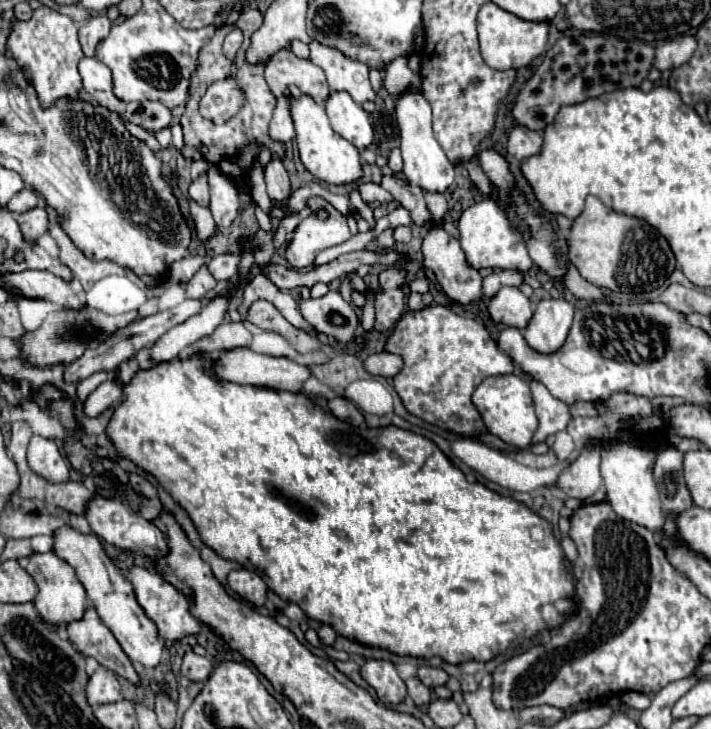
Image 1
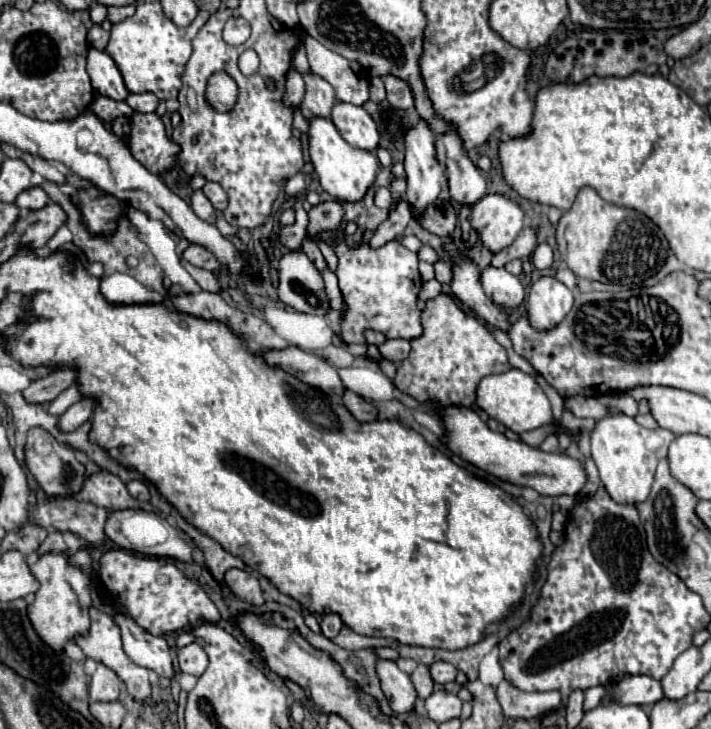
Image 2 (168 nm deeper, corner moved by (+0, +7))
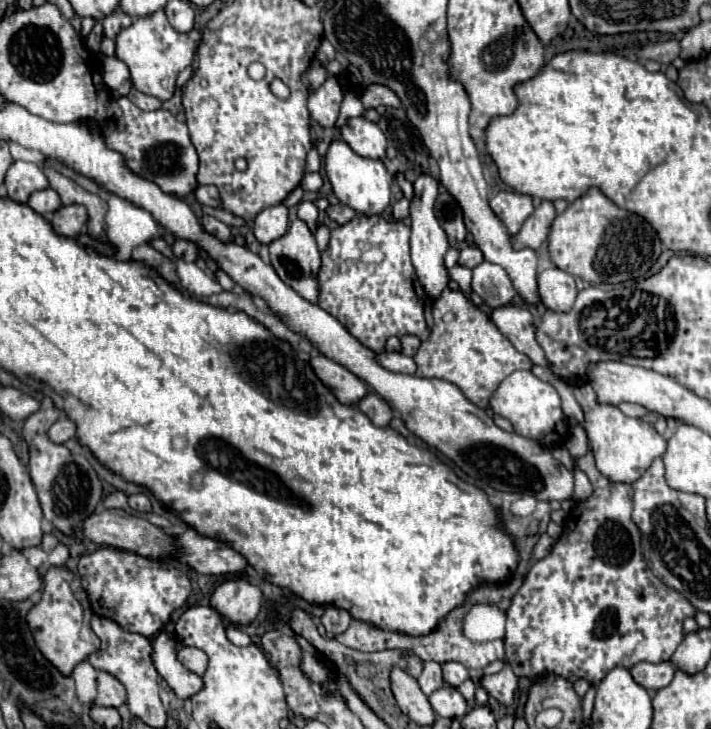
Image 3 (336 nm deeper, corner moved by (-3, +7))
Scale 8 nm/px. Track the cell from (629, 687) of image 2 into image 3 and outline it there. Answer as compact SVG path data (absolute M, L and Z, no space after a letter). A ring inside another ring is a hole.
M639 662L631 668L631 674L635 678L635 682L639 682L641 686L645 686L647 690L659 690L663 686L667 686L673 680L675 668L673 664L667 662L659 662L659 664L651 664L651 662Z

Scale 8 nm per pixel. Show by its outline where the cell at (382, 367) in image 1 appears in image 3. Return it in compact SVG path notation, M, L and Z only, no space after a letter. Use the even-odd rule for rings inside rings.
M403 336L401 338L401 346L403 346L403 352L401 354L415 356L415 352L419 350L419 344L421 344L421 340L417 336Z

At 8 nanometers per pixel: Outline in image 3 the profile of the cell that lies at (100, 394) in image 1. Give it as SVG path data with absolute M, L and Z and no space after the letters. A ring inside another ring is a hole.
M69 418L57 420L57 422L49 428L47 436L49 436L51 442L55 442L55 444L63 444L63 442L67 442L69 438L75 436L75 424L73 424Z

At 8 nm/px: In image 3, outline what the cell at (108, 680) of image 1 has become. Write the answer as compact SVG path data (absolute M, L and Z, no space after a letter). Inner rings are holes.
M99 672L99 676L97 676L97 698L95 698L95 704L97 706L119 708L119 706L125 704L125 700L127 700L125 686L115 676L111 676L109 672Z

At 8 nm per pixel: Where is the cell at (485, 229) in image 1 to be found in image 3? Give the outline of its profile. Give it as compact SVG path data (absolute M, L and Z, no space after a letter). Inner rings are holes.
M501 190L497 196L491 198L489 204L491 204L491 210L503 220L503 224L507 226L511 236L515 236L519 232L519 228L523 226L527 216L531 216L531 212L533 212L531 196L517 194L517 192Z

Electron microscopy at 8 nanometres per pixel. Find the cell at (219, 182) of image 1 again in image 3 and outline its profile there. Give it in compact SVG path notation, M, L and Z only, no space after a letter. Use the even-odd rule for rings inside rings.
M197 186L195 188L195 198L197 198L199 204L211 206L211 208L217 208L221 204L219 190L215 186Z

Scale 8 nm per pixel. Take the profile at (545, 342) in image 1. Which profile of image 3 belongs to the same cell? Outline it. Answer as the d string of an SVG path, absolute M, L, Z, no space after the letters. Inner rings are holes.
M559 268L543 270L537 278L537 284L539 284L541 302L549 310L567 312L577 298L575 278L563 270L559 270Z

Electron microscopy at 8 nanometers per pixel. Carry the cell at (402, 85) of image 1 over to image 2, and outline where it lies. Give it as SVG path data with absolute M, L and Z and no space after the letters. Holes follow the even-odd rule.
M386 76L384 84L386 84L388 102L394 108L408 110L408 108L414 106L414 96L412 96L412 88L410 88L408 80L400 80L398 76Z

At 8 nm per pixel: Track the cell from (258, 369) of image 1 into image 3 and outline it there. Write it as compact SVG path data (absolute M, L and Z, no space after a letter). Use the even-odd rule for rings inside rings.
M323 354L313 356L311 366L313 366L315 374L319 376L319 380L323 380L323 384L327 384L327 388L331 388L331 392L335 392L335 396L341 404L355 406L369 392L367 384L361 378L351 374L345 366L337 364L333 360L327 360Z

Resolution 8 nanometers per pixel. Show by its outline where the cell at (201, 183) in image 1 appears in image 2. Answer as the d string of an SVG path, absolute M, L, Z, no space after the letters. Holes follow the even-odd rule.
M194 190L194 192L192 192L190 204L192 204L192 210L196 212L196 216L202 218L204 222L210 222L210 224L212 224L212 222L216 220L216 212L214 212L210 200L204 196L202 190Z

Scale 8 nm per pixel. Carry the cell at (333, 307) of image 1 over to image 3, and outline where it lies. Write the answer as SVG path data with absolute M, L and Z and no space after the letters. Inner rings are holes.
M299 218L293 220L289 230L281 238L277 238L269 244L269 258L271 258L271 266L275 268L277 276L287 286L291 286L305 300L317 302L317 272L321 266L321 256L319 256L315 236L311 234L311 230L307 228L307 224L303 220L299 220Z

